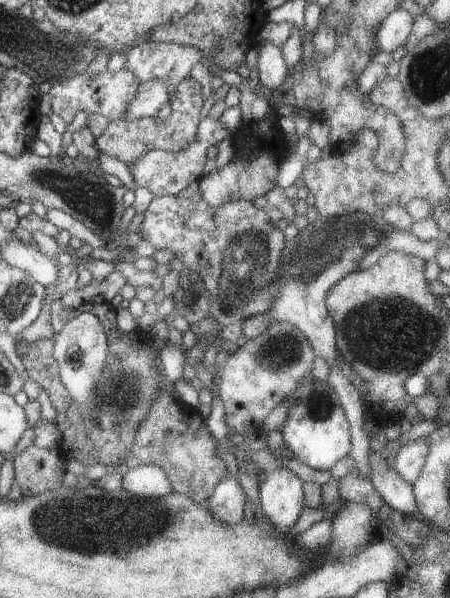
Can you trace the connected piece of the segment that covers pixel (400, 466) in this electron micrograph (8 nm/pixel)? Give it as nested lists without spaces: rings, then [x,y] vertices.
[[[429,438],[410,440],[395,455],[394,470],[405,482],[414,485],[429,456]]]

